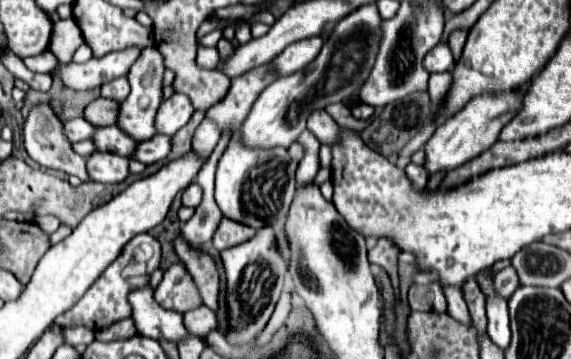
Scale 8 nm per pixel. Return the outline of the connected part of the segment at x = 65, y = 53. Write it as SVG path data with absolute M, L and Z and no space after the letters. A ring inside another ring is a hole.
M74 19L54 23L54 37L50 37L50 51L60 63L70 63L74 51L84 43L84 37Z

